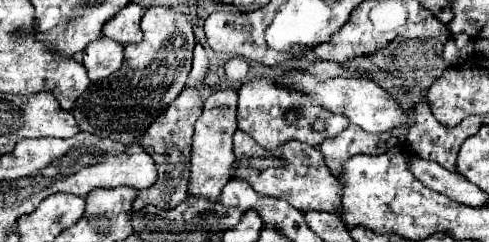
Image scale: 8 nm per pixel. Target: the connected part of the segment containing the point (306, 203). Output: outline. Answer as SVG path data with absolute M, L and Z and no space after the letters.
M235 131L233 137L233 149L235 149L235 159L241 161L241 157L285 157L285 165L273 167L273 169L237 169L237 177L245 179L259 195L267 197L277 197L289 201L299 211L329 211L329 213L339 213L339 203L341 203L341 183L329 173L323 155L305 143L299 141L287 141L281 145L281 149L263 149L253 141L247 133Z

